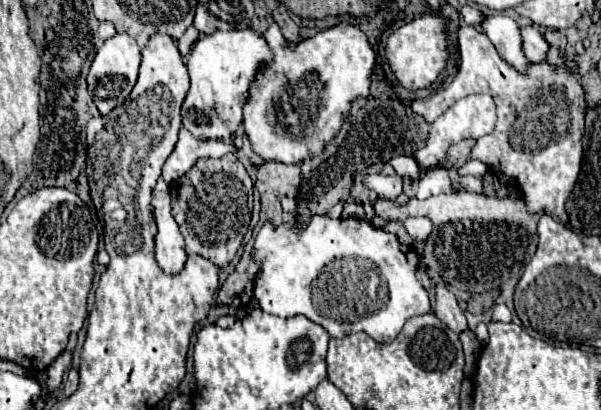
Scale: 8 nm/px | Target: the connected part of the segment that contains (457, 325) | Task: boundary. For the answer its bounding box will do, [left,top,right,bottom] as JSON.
[434,285,468,333]

